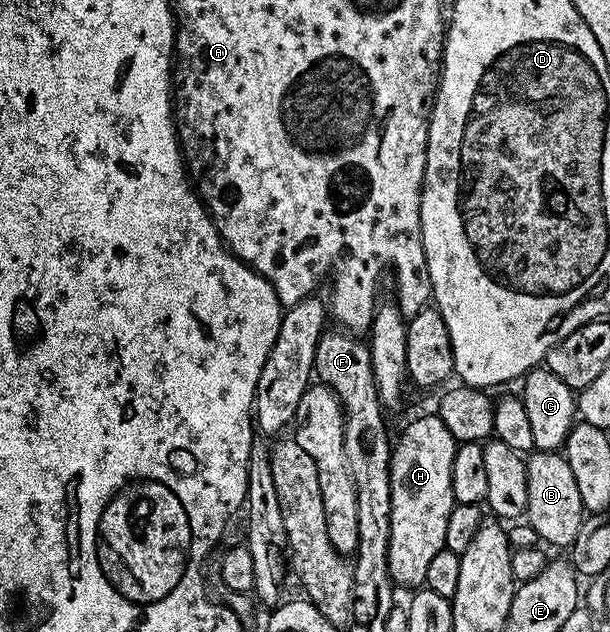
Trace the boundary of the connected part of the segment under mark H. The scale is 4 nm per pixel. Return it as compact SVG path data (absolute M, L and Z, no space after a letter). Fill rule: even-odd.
M431 415L431 417L419 417L416 421L411 421L407 425L407 430L403 433L403 438L398 439L397 444L391 450L391 534L389 535L389 571L391 572L391 580L396 586L402 587L402 585L415 585L411 587L419 587L426 582L426 572L429 571L429 565L431 564L433 557L445 549L445 527L449 527L449 515L453 511L453 507L456 505L456 499L453 495L453 455L455 454L455 446L457 442L453 435L449 435L449 427L445 427L445 423L437 415Z

